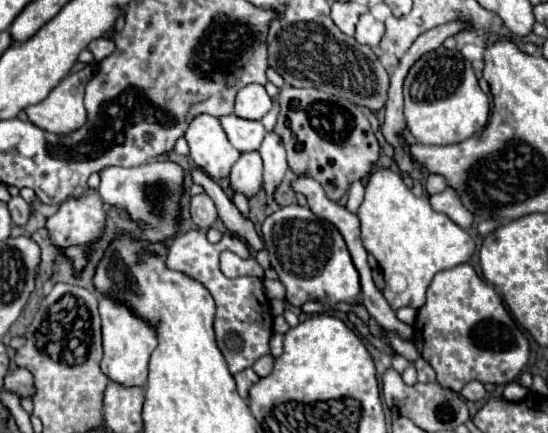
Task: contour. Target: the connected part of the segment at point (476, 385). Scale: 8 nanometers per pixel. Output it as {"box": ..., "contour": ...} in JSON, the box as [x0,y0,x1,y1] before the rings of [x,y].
{"box":[461,381,485,401],"contour":[[[469,381],[463,389],[461,389],[461,395],[469,401],[479,401],[483,395],[485,395],[485,387],[479,383],[479,381]]]}

